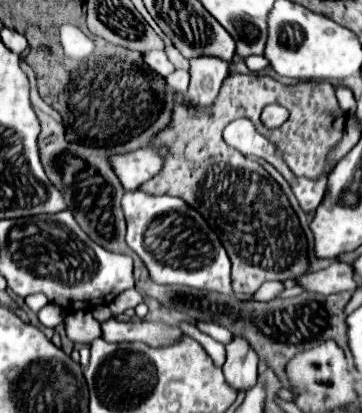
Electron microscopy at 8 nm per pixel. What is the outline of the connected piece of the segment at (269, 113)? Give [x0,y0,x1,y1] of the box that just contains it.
[260,104,288,129]

